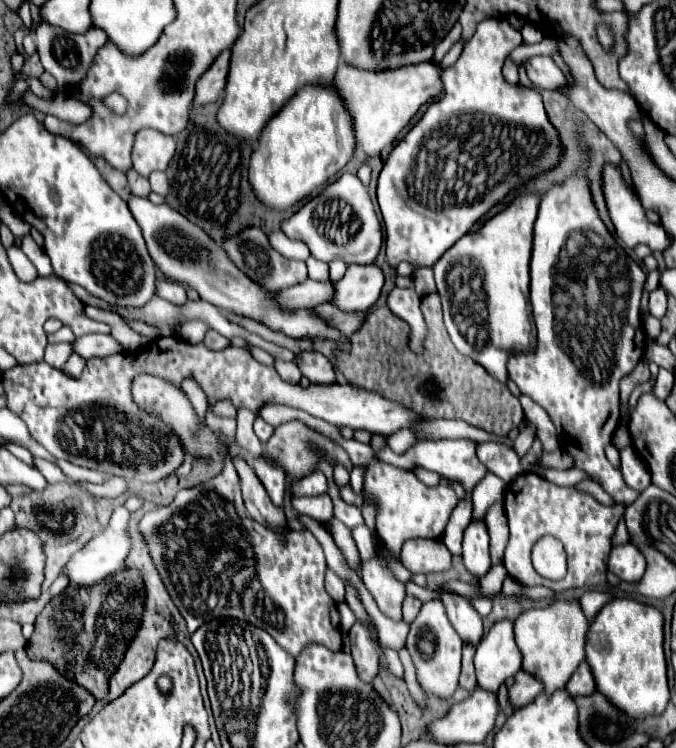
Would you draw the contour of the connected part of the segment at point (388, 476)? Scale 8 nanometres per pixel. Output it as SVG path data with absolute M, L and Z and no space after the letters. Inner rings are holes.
M268 404L260 410L260 416L274 428L280 426L280 424L286 424L290 420L302 420L308 428L320 432L322 436L326 436L332 442L336 442L338 446L342 446L346 450L346 454L350 456L350 460L356 460L356 466L364 468L362 496L364 496L364 500L372 500L376 504L376 532L378 532L378 538L382 538L384 546L388 550L392 550L396 556L400 552L400 546L410 538L440 538L442 536L444 526L450 518L450 512L458 502L454 490L448 484L440 484L436 488L424 486L420 480L416 480L412 470L396 468L392 464L384 464L382 460L376 460L376 454L368 444L342 438L334 424L328 424L320 418L314 418L314 416L302 412L302 410L288 408L288 406L278 406L278 404Z

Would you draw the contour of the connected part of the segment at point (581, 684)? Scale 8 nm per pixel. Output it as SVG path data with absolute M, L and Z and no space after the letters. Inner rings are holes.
M582 662L578 666L578 670L572 674L570 682L566 684L566 692L570 696L586 696L586 694L592 694L596 690L594 686L594 678L590 674L590 668L586 662Z

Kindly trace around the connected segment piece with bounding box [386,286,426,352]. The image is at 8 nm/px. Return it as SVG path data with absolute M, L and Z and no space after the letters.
M396 286L388 294L386 304L398 318L402 318L410 326L410 344L412 344L414 352L420 352L420 348L424 344L424 336L426 336L426 324L424 324L422 312L420 312L420 296L416 294L414 286L410 286L410 288Z

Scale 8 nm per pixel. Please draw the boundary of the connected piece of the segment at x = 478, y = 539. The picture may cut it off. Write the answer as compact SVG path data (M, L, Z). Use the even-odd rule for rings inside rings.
M484 518L470 520L466 532L464 532L464 542L462 542L462 556L466 568L474 576L484 576L486 570L490 568L490 554L488 554L488 528Z

